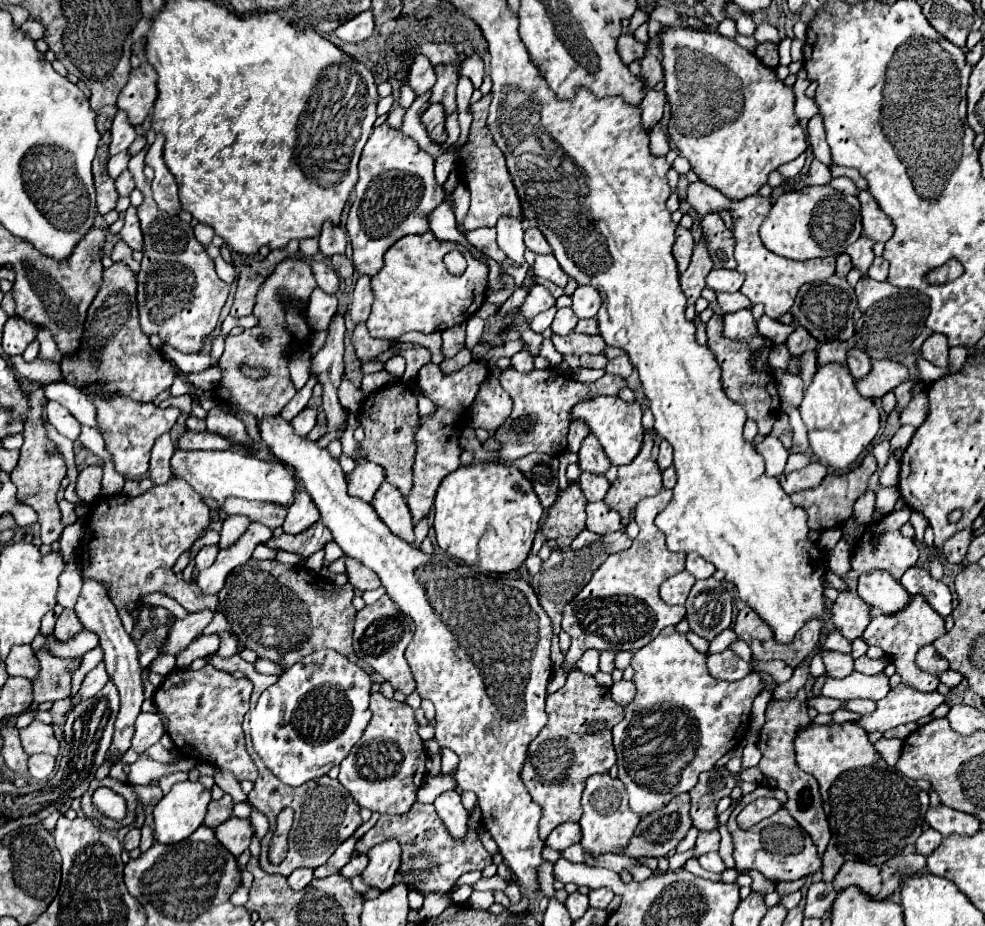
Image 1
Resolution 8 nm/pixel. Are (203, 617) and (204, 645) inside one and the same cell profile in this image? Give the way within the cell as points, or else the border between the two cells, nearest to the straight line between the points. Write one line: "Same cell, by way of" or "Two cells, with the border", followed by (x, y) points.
Two cells, with the border (176, 656), (180, 654), (180, 652), (183, 652), (186, 648), (188, 648), (188, 646), (198, 636), (201, 636), (203, 633)

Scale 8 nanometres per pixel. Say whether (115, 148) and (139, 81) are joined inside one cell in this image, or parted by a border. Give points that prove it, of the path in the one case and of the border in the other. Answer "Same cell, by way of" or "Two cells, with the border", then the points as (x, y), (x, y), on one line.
Two cells, with the border (119, 109), (124, 110), (124, 112), (126, 112), (130, 124), (132, 124), (132, 126), (134, 127)

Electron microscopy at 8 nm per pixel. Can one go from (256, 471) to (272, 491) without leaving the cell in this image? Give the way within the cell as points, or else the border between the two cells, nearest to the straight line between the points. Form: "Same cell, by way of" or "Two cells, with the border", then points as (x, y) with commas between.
Same cell, by way of (263, 483)

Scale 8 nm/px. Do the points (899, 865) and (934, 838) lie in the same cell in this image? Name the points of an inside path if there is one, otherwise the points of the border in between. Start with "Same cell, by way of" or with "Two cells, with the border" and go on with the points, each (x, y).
Two cells, with the border (914, 850), (918, 854), (923, 854), (927, 857)

